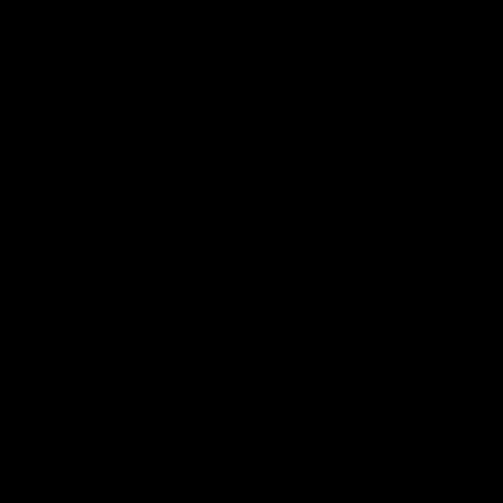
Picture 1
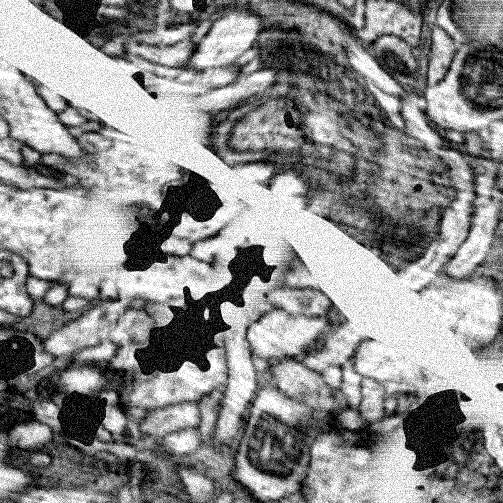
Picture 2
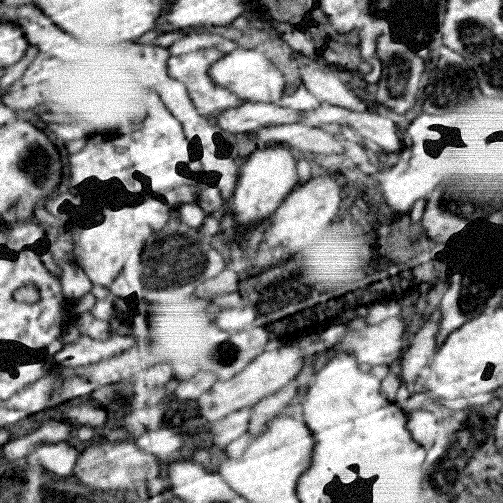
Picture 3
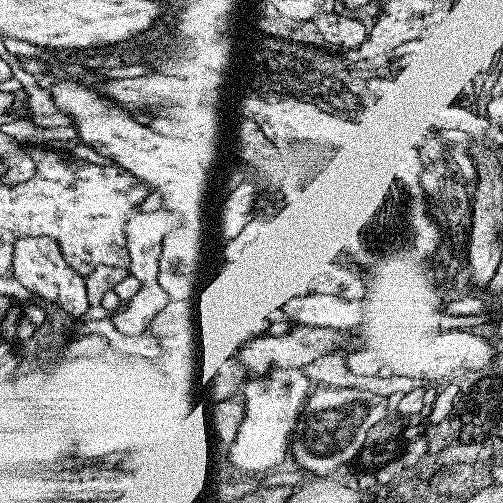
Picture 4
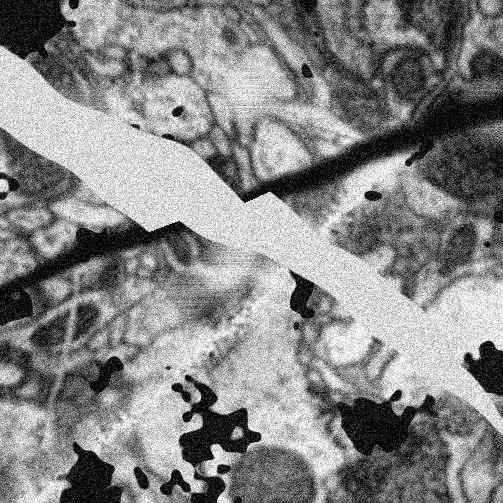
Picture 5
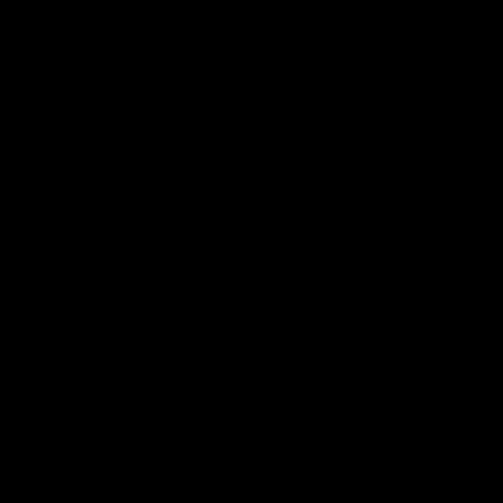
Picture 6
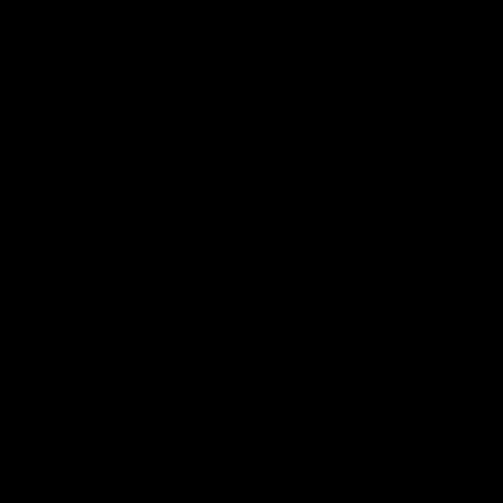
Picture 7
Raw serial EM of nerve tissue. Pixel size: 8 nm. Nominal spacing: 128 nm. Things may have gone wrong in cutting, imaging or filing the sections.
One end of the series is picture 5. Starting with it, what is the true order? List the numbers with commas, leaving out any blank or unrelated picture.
5, 3, 2, 4

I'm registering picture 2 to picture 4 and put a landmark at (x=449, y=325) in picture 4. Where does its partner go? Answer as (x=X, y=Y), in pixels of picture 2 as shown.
(x=430, y=275)

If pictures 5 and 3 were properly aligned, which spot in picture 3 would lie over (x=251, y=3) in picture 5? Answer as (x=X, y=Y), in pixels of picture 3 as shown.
(x=243, y=16)

